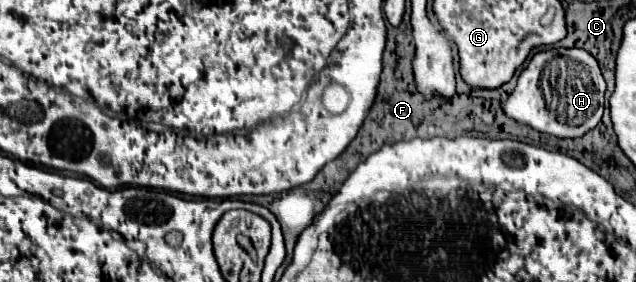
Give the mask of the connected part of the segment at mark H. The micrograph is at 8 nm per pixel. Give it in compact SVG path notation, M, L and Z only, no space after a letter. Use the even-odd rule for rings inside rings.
M550 48L532 56L530 64L518 78L514 92L502 104L502 112L538 132L556 138L580 138L596 128L602 118L604 90L606 82L592 54L580 48ZM540 86L556 86L556 92L552 92L552 104L548 104Z

